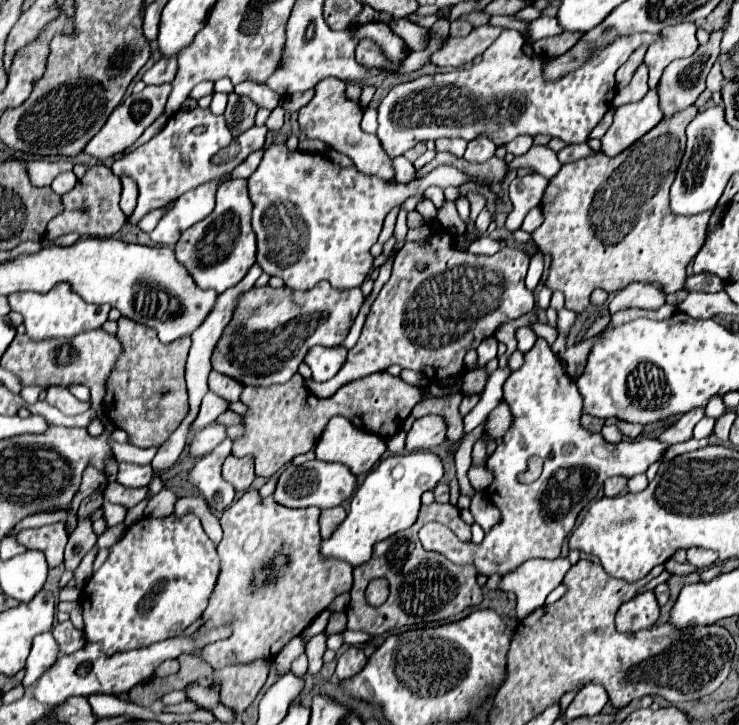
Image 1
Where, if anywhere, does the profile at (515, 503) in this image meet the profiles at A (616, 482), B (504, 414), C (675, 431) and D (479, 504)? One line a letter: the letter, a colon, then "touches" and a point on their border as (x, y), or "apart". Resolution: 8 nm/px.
A: touches (611, 477)
B: touches (511, 416)
C: touches (663, 441)
D: touches (496, 507)

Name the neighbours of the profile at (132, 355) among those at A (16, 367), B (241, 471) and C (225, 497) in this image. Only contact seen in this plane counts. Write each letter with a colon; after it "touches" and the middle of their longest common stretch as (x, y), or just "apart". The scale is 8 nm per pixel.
A: touches (112, 369)
B: apart
C: apart

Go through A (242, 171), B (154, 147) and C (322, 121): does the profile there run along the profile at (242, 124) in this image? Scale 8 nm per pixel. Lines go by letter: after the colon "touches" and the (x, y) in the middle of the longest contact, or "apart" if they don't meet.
A: apart
B: touches (226, 124)
C: apart

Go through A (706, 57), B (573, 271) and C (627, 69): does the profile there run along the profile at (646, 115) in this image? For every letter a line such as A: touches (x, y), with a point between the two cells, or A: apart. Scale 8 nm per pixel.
A: touches (659, 103)
B: touches (633, 143)
C: apart

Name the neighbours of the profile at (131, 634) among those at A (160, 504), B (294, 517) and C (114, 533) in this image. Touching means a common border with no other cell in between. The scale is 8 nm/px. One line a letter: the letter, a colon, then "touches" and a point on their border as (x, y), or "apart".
A: touches (158, 517)
B: touches (217, 579)
C: touches (119, 539)

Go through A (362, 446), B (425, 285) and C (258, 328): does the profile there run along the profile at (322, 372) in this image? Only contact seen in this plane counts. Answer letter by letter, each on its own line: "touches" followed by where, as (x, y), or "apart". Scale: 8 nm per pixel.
A: apart
B: touches (335, 373)
C: touches (319, 345)

